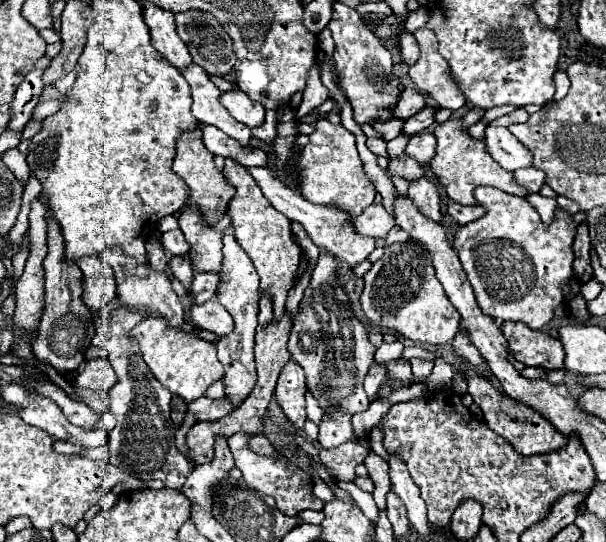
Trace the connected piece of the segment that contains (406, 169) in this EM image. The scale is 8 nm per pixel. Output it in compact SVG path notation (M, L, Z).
M400 156L400 158L396 158L396 160L392 160L392 162L388 164L386 174L388 174L390 178L400 176L400 178L404 178L404 180L408 180L408 182L414 182L416 178L420 178L420 176L424 174L424 170L422 170L420 164L416 164L416 160L412 160L412 158L408 158L408 156Z

